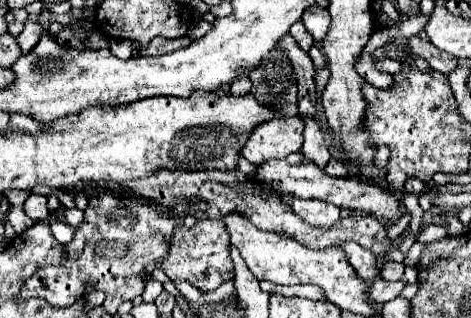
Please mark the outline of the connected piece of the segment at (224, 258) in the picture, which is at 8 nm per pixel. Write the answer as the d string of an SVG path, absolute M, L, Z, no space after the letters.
M196 221L190 229L186 225L178 225L172 235L170 251L160 261L160 267L172 281L184 279L200 291L214 291L224 281L232 279L234 267L230 257L230 243L226 239L226 227L222 227L222 221Z

